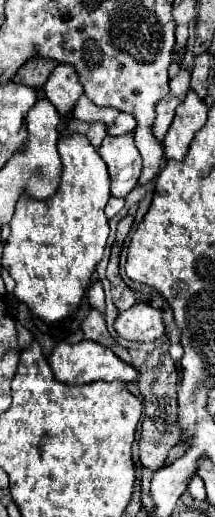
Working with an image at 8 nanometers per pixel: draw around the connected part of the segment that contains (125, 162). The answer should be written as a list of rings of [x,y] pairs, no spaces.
[[[126,133],[120,137],[104,137],[98,153],[108,165],[112,195],[126,197],[134,189],[142,171],[142,159],[134,145],[134,133]]]

